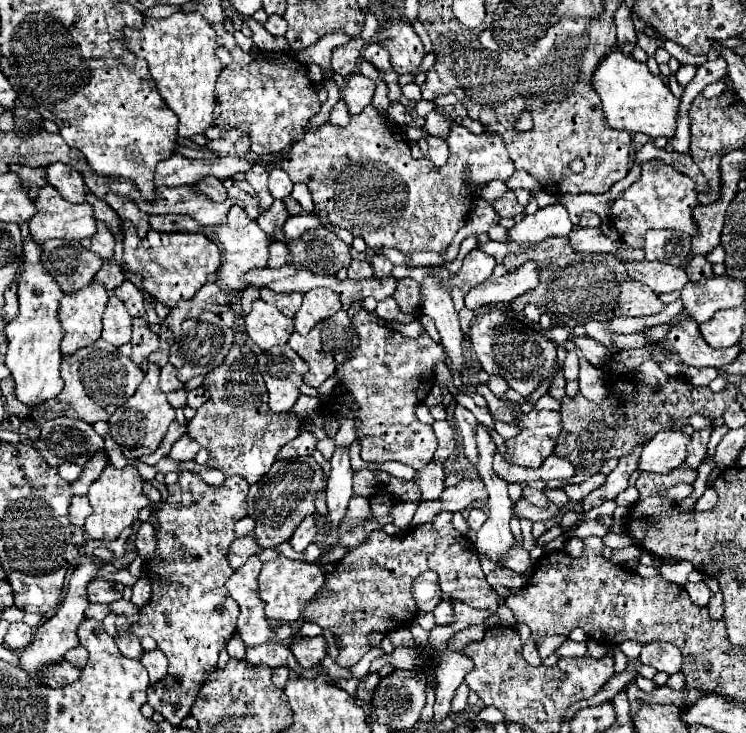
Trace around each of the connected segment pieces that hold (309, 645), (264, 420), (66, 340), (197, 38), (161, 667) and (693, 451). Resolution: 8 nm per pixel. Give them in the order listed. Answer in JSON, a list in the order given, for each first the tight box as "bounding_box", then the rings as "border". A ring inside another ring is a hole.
[{"bounding_box":[291,635,329,669],"border":[[[323,635],[307,637],[307,639],[299,637],[297,641],[291,643],[291,651],[293,651],[295,659],[305,669],[311,669],[311,667],[319,665],[327,657],[327,649],[329,649],[329,645],[327,645]]]},{"bounding_box":[187,345,303,483],"border":[[[233,345],[223,365],[207,373],[203,389],[209,391],[209,399],[197,409],[187,427],[187,435],[209,449],[207,465],[227,475],[241,475],[249,483],[257,483],[277,461],[279,449],[303,431],[303,417],[297,413],[269,411],[267,387],[257,369],[257,357],[247,345]]]},{"bounding_box":[59,281,109,353],"border":[[[99,281],[71,295],[63,295],[59,303],[59,319],[63,325],[61,353],[73,353],[93,345],[101,337],[101,315],[107,299],[109,295]]]},{"bounding_box":[125,11,223,137],"border":[[[177,11],[165,19],[155,19],[155,17],[147,17],[143,19],[143,27],[141,29],[127,29],[125,33],[127,45],[129,49],[137,55],[143,57],[149,63],[149,71],[151,77],[157,83],[157,89],[163,97],[163,101],[167,103],[169,109],[173,109],[179,117],[179,135],[181,137],[191,137],[195,133],[205,133],[205,129],[213,123],[213,107],[215,107],[215,81],[217,75],[221,73],[223,65],[219,61],[219,57],[215,55],[217,51],[217,37],[215,37],[215,29],[203,19],[203,15],[199,11]]]},{"bounding_box":[141,649,167,683],"border":[[[159,649],[145,651],[143,657],[141,657],[141,663],[149,671],[149,681],[151,683],[157,683],[159,679],[165,679],[165,675],[167,675],[167,657]]]},{"bounding_box":[685,427,711,471],"border":[[[705,427],[705,429],[701,429],[701,431],[695,431],[693,437],[691,437],[691,443],[689,443],[689,447],[687,447],[689,455],[687,455],[685,463],[687,463],[693,471],[697,471],[699,465],[707,461],[707,443],[709,443],[709,435],[711,435],[711,429]]]}]

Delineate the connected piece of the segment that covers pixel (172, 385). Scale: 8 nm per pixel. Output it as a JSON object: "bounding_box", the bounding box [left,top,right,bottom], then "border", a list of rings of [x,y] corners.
{"bounding_box":[159,363,183,393],"border":[[[167,363],[167,365],[161,369],[161,383],[159,383],[159,387],[161,387],[165,393],[183,389],[183,383],[175,377],[175,367],[171,367],[171,363]]]}

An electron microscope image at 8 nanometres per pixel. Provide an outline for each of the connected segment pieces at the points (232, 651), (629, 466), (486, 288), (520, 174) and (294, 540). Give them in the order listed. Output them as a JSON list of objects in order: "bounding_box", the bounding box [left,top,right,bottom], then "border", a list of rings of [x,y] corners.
[{"bounding_box":[227,633,245,659],"border":[[[235,633],[235,635],[231,637],[231,641],[227,643],[227,653],[229,653],[229,657],[245,659],[245,645],[243,645],[243,641],[239,639],[237,633]]]},{"bounding_box":[583,453,641,509],"border":[[[633,453],[631,457],[623,457],[619,459],[619,465],[613,469],[613,473],[607,477],[605,485],[591,491],[591,497],[587,497],[583,503],[589,505],[591,503],[591,509],[593,507],[599,507],[603,501],[607,499],[615,499],[621,491],[625,491],[629,487],[629,475],[635,471],[637,467],[637,461],[639,461],[639,455],[641,453]]]},{"bounding_box":[465,261,543,309],"border":[[[527,261],[523,267],[515,269],[515,273],[507,273],[503,277],[493,275],[465,295],[465,307],[479,309],[491,303],[509,303],[539,285],[539,271],[543,271],[541,265]]]},{"bounding_box":[505,170,542,192],"border":[[[516,170],[505,183],[510,190],[530,189],[538,192],[542,189],[541,184],[524,170]]]},{"bounding_box":[289,517,317,551],"border":[[[307,517],[301,521],[301,525],[295,529],[293,537],[289,539],[289,545],[295,549],[295,551],[305,551],[305,547],[309,543],[313,543],[317,537],[317,523],[315,523],[315,517]]]}]

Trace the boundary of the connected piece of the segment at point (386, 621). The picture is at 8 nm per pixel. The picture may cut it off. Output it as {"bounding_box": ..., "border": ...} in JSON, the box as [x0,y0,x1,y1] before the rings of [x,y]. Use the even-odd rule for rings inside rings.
{"bounding_box":[303,512,499,665],"border":[[[441,512],[435,517],[435,523],[409,529],[399,537],[373,531],[365,543],[349,549],[335,565],[335,571],[327,575],[321,595],[303,609],[303,617],[339,635],[339,665],[355,665],[371,649],[369,639],[373,633],[387,635],[395,627],[405,627],[417,617],[419,609],[411,597],[411,583],[425,569],[437,573],[442,591],[449,593],[451,599],[463,601],[473,609],[497,613],[499,595],[485,581],[473,543],[453,527],[452,513]]]}

